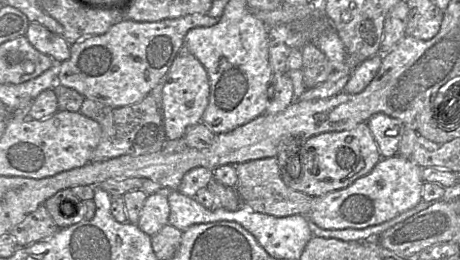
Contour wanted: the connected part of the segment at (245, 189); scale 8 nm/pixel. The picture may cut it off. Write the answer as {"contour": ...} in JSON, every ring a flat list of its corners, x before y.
{"contour":[[266,157,247,161,236,165,238,181,236,191,242,205,260,213,270,214,276,217,290,215,308,215,313,197,293,190,283,181,276,157]]}

